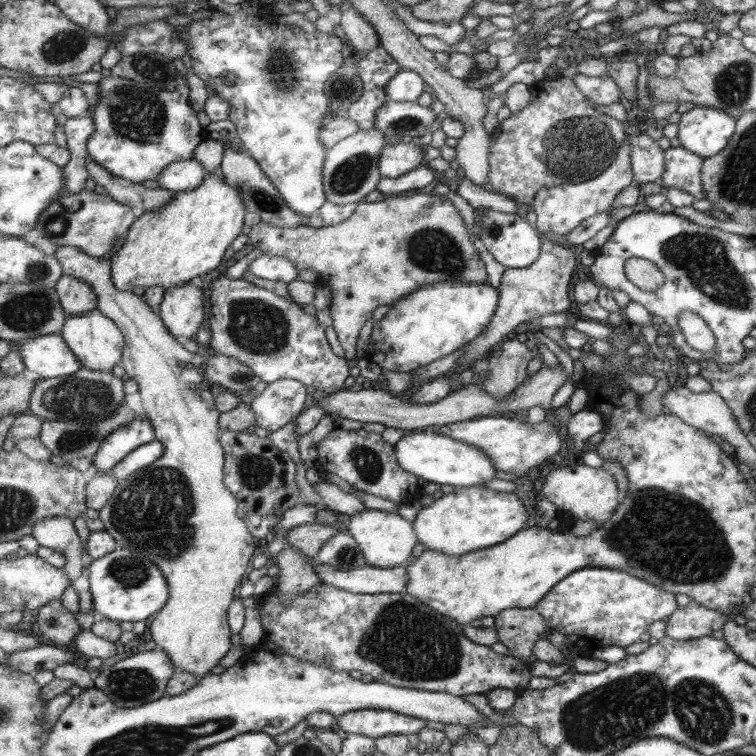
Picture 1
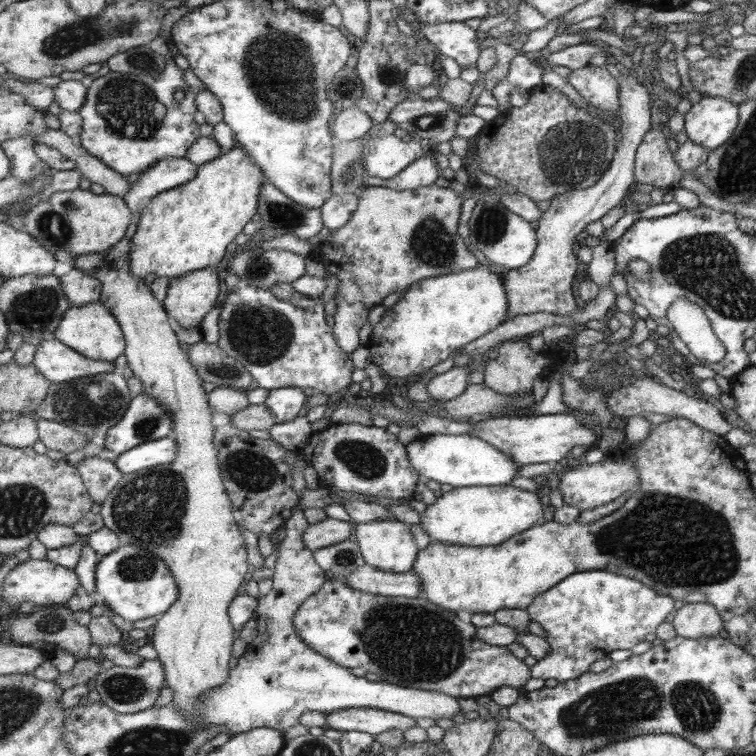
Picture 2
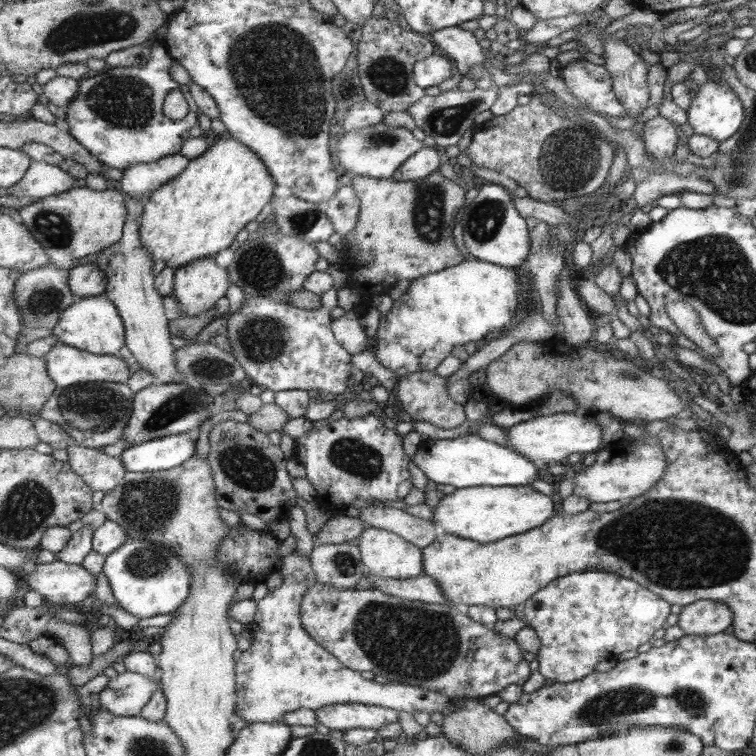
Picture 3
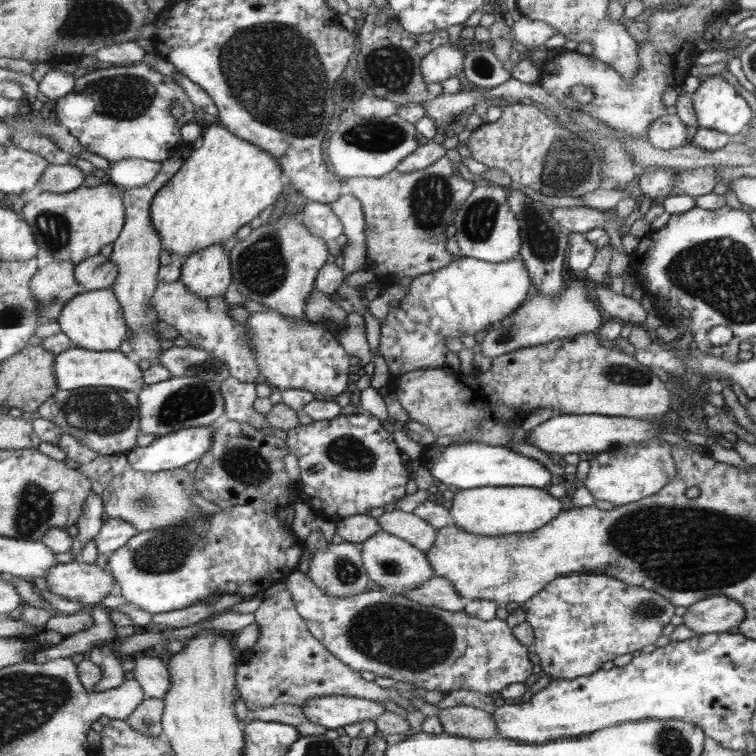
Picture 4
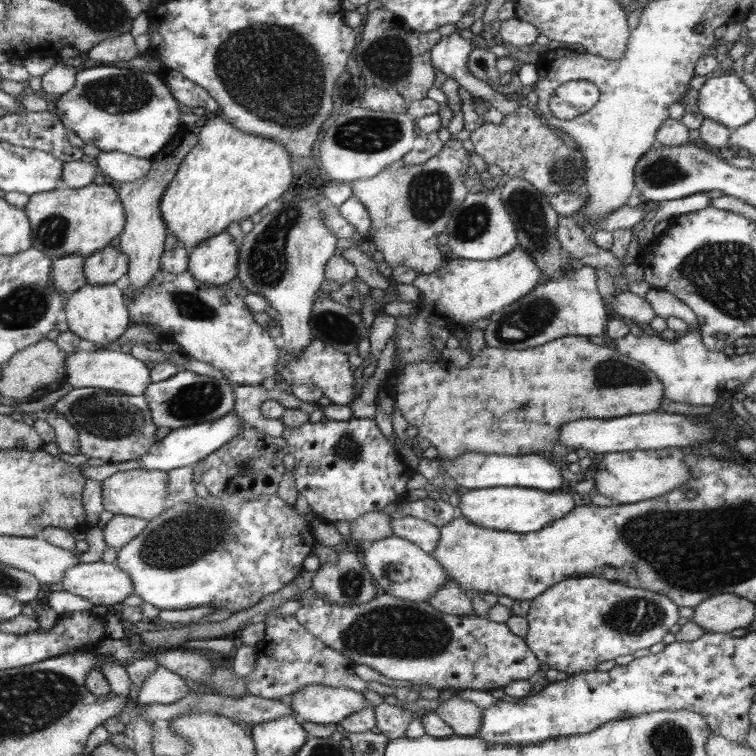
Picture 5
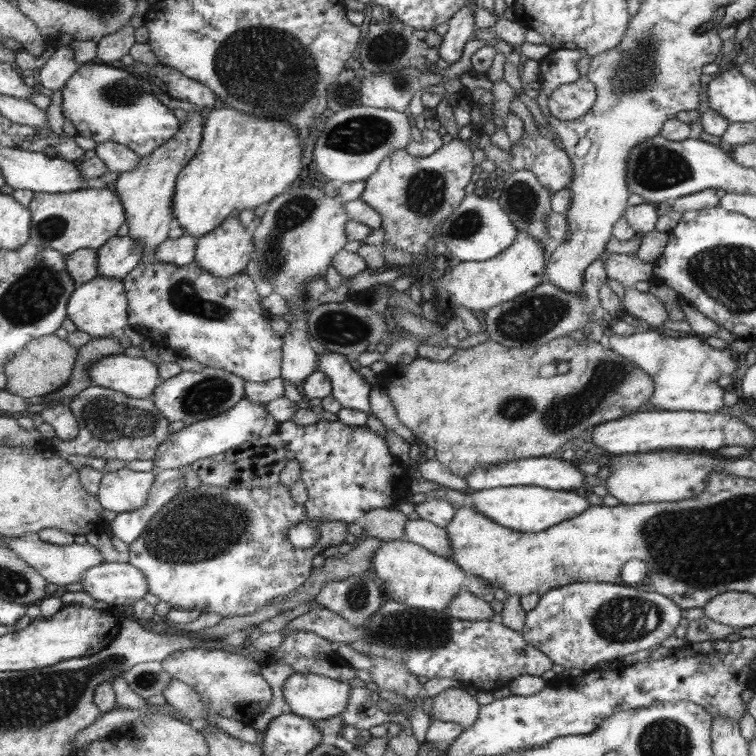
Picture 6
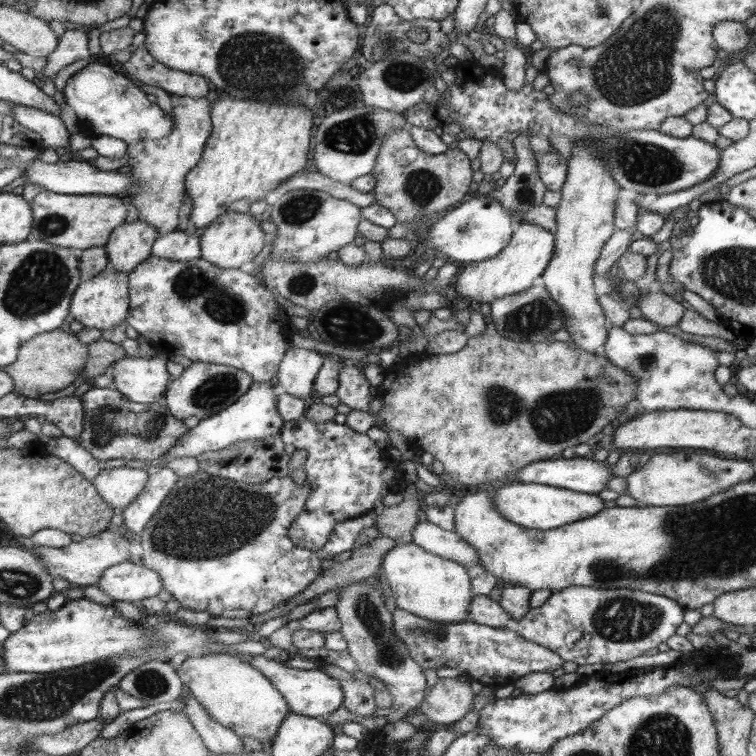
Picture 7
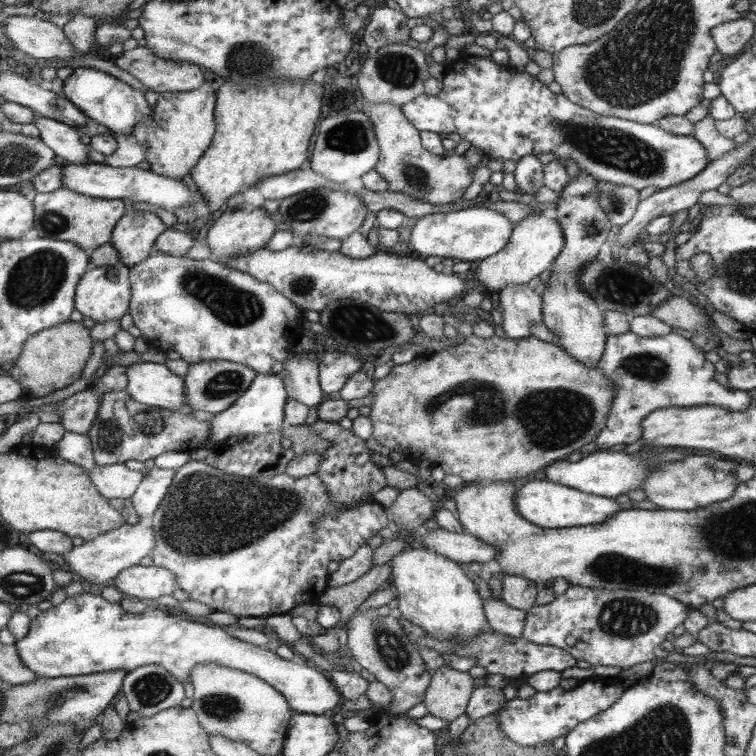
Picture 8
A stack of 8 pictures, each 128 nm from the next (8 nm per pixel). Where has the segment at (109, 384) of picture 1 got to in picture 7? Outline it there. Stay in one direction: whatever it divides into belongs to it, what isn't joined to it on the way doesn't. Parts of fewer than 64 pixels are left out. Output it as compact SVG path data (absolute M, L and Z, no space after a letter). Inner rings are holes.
M89 386L79 392L80 397L87 412L87 418L84 420L83 433L78 436L78 445L84 447L86 451L96 458L99 462L108 460L122 459L124 461L140 460L150 462L164 456L176 442L184 435L188 435L191 430L188 429L184 421L174 418L163 403L140 404L136 401L128 400L119 389L109 387Z

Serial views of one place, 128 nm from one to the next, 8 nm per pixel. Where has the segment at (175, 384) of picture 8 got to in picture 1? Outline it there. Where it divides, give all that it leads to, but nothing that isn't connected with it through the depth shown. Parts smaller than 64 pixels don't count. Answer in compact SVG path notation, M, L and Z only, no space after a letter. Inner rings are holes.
M59 333L15 342L25 368L42 379L74 375L83 370L83 363Z

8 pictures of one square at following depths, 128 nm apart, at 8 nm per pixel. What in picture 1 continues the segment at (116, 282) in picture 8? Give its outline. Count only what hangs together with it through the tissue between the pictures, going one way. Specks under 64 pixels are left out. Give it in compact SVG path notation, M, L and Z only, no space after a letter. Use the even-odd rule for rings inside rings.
M97 308L86 314L69 316L60 335L82 361L83 369L110 372L120 362L120 356L123 356L125 336L122 329L111 317L104 316Z

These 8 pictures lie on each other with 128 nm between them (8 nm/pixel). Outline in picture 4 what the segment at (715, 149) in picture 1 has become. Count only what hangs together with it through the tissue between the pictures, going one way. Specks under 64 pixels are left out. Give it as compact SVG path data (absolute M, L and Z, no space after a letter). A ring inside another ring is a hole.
M722 76L702 78L700 87L692 95L697 128L713 128L730 136L749 128L752 108Z

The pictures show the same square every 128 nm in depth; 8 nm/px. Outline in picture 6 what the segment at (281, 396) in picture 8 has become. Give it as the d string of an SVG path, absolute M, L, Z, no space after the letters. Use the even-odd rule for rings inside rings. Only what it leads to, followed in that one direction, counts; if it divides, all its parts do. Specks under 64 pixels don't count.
M244 398L219 416L186 425L183 430L172 433L167 440L164 440L155 456L155 468L159 470L180 469L180 467L191 465L198 460L231 451L243 443L247 443L248 440L266 438L266 436L277 433L280 423L276 421L276 418L270 416L263 406L264 402L255 402Z

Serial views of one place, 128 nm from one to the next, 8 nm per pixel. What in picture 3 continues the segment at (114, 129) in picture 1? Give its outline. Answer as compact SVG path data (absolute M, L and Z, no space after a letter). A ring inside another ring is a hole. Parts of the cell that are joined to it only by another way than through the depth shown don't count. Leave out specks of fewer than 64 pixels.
M161 43L151 46L151 57L142 66L125 68L109 67L102 72L91 73L78 84L78 95L67 106L63 126L103 165L126 170L141 162L156 162L164 156L178 154L184 140L190 138L190 128L196 126L198 109L188 88L180 89L170 76L171 53ZM181 90L189 104L188 114L180 120L172 120L164 114L166 95Z

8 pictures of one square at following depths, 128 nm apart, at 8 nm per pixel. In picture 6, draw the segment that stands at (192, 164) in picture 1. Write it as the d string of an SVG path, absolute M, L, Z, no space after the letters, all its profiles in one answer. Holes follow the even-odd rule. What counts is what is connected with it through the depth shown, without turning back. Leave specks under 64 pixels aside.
M112 140L97 144L94 152L110 172L130 172L139 165L139 156L128 146Z

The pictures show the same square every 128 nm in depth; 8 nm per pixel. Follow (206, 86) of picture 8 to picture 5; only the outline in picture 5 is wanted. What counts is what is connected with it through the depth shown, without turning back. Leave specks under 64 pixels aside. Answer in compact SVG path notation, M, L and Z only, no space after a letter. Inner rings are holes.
M187 130L185 136L176 137L169 144L170 148L164 153L151 158L152 166L149 173L136 182L124 182L115 184L120 187L120 200L124 203L126 214L126 226L124 234L120 235L118 248L129 257L130 268L127 272L130 280L126 288L127 297L135 296L139 290L146 288L151 280L162 268L162 256L164 254L164 240L168 236L167 222L163 220L160 204L163 192L177 173L178 167L187 154L199 144L199 135Z

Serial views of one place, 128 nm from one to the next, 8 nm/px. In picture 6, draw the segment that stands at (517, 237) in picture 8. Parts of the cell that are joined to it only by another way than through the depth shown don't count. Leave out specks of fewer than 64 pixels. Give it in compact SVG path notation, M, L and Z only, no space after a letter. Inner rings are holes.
M520 231L518 238L511 244L502 254L495 256L494 259L476 262L460 262L455 266L448 267L445 271L439 273L438 276L430 278L427 282L434 288L435 299L433 300L434 308L438 315L449 316L449 320L453 316L458 315L458 306L467 308L468 310L482 310L488 311L492 307L498 306L502 303L512 301L517 296L528 293L533 288L539 286L540 283L544 282L546 275L546 258L544 257L545 249L543 245L536 240L534 236L526 232Z

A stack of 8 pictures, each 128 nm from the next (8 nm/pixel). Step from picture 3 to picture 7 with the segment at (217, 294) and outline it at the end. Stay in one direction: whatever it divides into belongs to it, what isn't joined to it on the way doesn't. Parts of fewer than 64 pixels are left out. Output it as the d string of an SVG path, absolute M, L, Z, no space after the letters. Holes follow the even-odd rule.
M229 210L220 215L215 223L205 228L199 237L201 257L219 265L220 268L240 268L244 262L250 262L266 246L264 232L260 227L260 218L248 213Z

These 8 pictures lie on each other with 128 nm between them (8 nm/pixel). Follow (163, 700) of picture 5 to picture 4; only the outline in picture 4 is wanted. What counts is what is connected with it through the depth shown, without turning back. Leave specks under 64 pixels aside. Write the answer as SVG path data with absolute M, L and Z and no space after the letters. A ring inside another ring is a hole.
M145 656L134 659L135 665L131 676L143 685L147 698L160 698L166 696L170 684L170 675L166 662L158 657Z

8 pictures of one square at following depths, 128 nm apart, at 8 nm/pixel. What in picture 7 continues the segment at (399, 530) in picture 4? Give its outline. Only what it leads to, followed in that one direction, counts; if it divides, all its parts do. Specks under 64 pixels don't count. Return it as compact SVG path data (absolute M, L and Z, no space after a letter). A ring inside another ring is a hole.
M419 522L412 531L412 541L427 552L455 561L460 565L478 563L476 549L472 548L456 531L449 531L432 524Z

